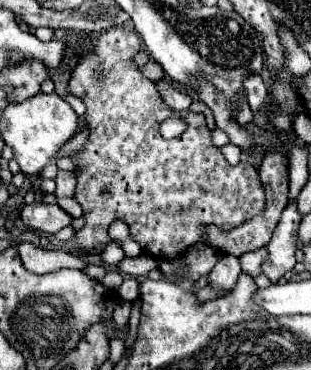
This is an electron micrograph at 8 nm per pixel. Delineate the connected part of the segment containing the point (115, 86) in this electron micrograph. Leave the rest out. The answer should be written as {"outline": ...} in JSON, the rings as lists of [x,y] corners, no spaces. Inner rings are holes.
{"outline":[[[113,27],[99,37],[93,53],[81,57],[69,79],[69,91],[81,97],[87,105],[85,121],[87,129],[91,131],[85,147],[73,155],[79,173],[75,199],[81,203],[87,221],[85,227],[75,233],[75,239],[81,249],[103,249],[107,243],[111,243],[107,237],[107,227],[117,217],[129,225],[133,239],[149,255],[179,255],[183,249],[201,241],[199,237],[203,225],[213,223],[221,229],[233,229],[243,225],[247,219],[261,215],[265,211],[265,191],[259,173],[251,163],[227,163],[223,153],[211,143],[209,129],[201,113],[175,113],[163,103],[155,83],[143,77],[133,63],[133,55],[137,51],[141,51],[141,39],[137,33],[131,27]],[[169,117],[183,117],[187,123],[187,129],[175,139],[163,139],[159,133],[159,125]]]}

